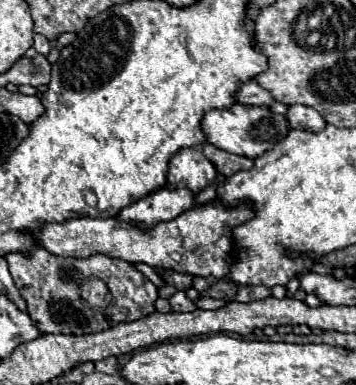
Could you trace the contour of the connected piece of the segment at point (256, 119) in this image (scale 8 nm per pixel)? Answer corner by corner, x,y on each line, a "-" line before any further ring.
233,104
227,110
209,110
203,116
201,126
207,136
207,142
211,142
231,154
249,156
249,158
259,158
259,156
263,156
263,152
273,150
273,146
279,144
291,130
287,116
271,112
269,108
245,106
245,104

